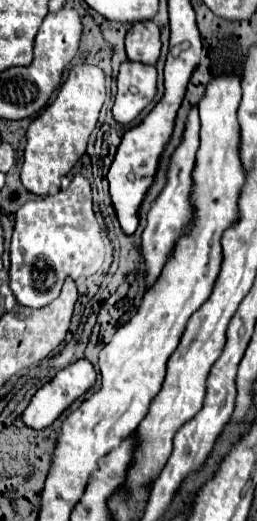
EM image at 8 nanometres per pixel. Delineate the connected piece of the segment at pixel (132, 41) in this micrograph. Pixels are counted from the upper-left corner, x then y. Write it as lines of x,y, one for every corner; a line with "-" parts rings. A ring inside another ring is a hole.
154,21
132,25
132,29
126,35
126,53
130,61
144,63
144,65
156,65
160,57
160,49
162,49
160,29

